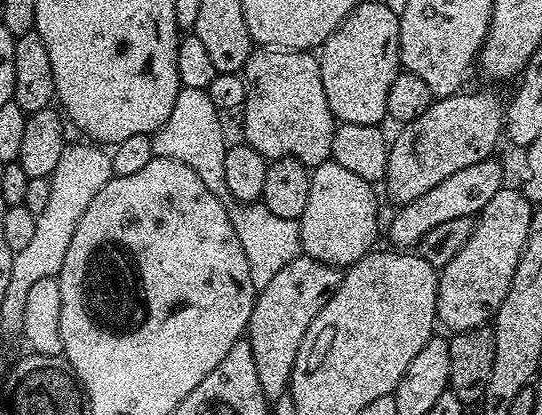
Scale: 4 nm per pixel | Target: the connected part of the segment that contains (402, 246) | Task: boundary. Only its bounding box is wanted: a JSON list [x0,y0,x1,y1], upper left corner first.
[390,156,505,252]

